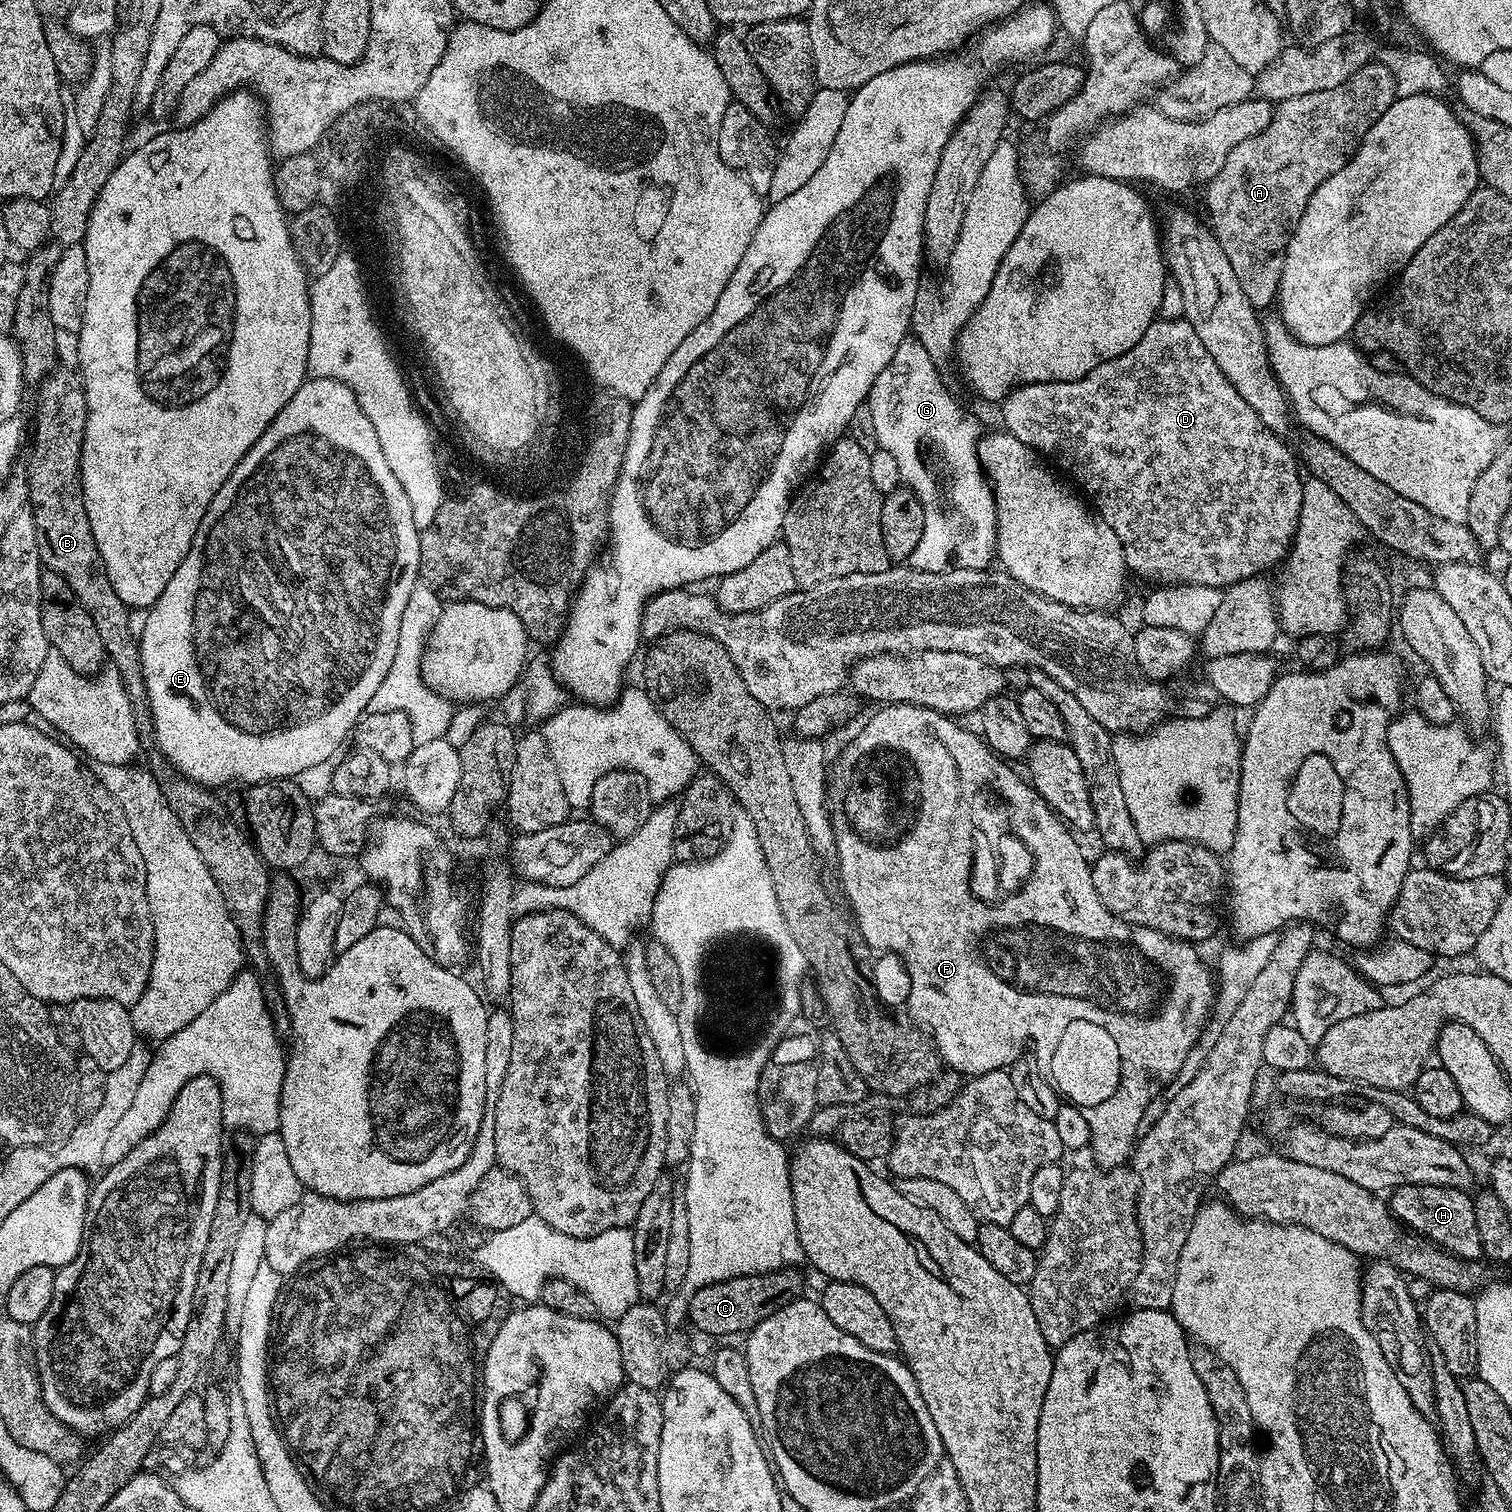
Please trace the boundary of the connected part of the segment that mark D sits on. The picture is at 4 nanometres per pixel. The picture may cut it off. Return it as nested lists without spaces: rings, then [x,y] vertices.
[[[1157,318],[1148,327],[1146,334],[1142,334],[1142,338],[1138,338],[1138,342],[1130,346],[1130,350],[1126,350],[1126,354],[1118,354],[1118,358],[1110,358],[1094,366],[1094,370],[1090,370],[1090,374],[1086,374],[1081,380],[1019,385],[1004,397],[999,408],[1004,415],[1003,427],[1011,436],[1018,438],[1018,442],[1026,442],[1026,446],[1033,448],[1041,457],[1049,456],[1050,459],[1056,460],[1055,467],[1061,473],[1069,472],[1080,483],[1079,491],[1090,501],[1099,519],[1105,520],[1114,530],[1114,534],[1118,534],[1118,542],[1122,542],[1124,547],[1125,565],[1131,571],[1133,568],[1152,580],[1160,580],[1156,582],[1161,585],[1197,584],[1223,590],[1230,584],[1237,584],[1239,580],[1248,580],[1251,576],[1264,573],[1271,564],[1279,565],[1287,557],[1296,539],[1296,527],[1302,514],[1304,485],[1301,465],[1293,449],[1291,452],[1280,441],[1283,439],[1270,431],[1260,421],[1258,414],[1254,414],[1254,410],[1246,406],[1242,394],[1238,394],[1226,374],[1218,370],[1214,358],[1210,358],[1210,350],[1202,346],[1198,334],[1194,334],[1194,326],[1190,326],[1186,319]]]

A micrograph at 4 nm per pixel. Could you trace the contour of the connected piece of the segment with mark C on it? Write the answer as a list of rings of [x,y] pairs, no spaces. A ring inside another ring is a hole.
[[[799,1267],[779,1268],[776,1272],[739,1276],[695,1289],[688,1300],[688,1308],[686,1304],[686,1320],[692,1323],[693,1329],[705,1331],[717,1338],[736,1336],[739,1332],[747,1334],[759,1320],[770,1318],[770,1314],[782,1310],[782,1306],[805,1295],[804,1276],[800,1271]]]

